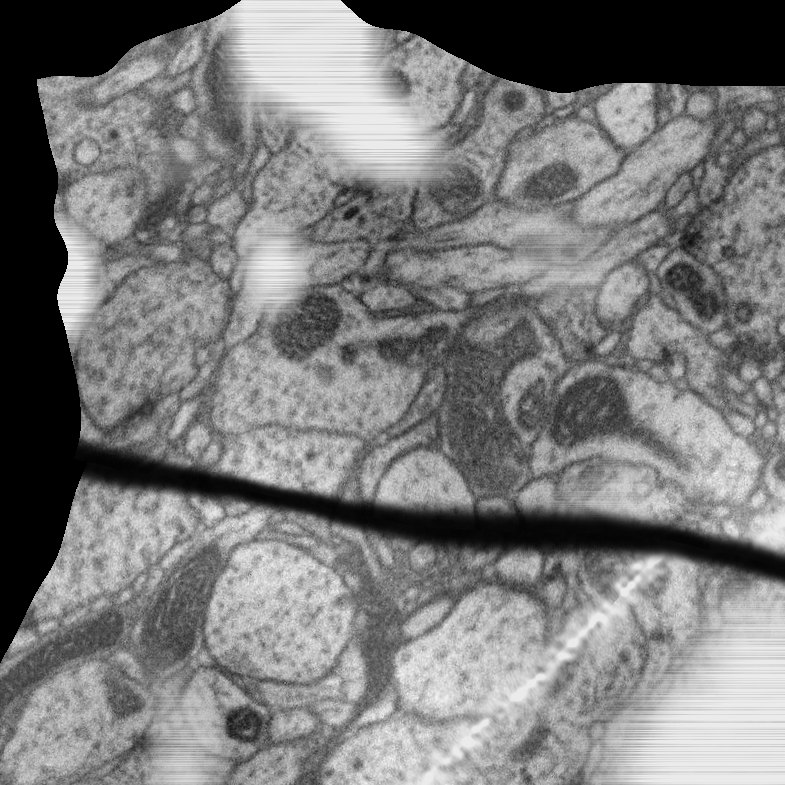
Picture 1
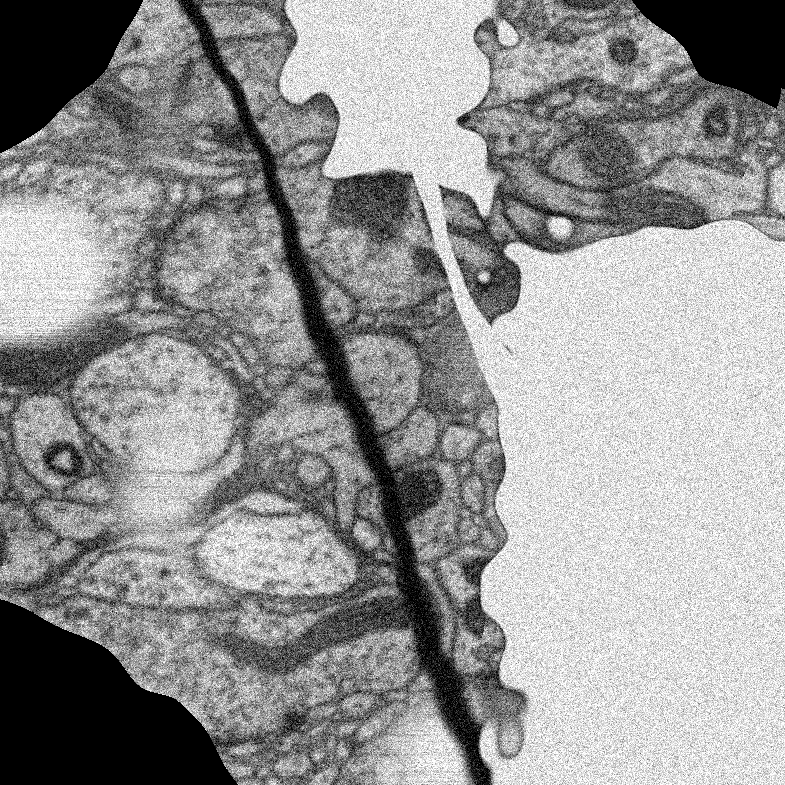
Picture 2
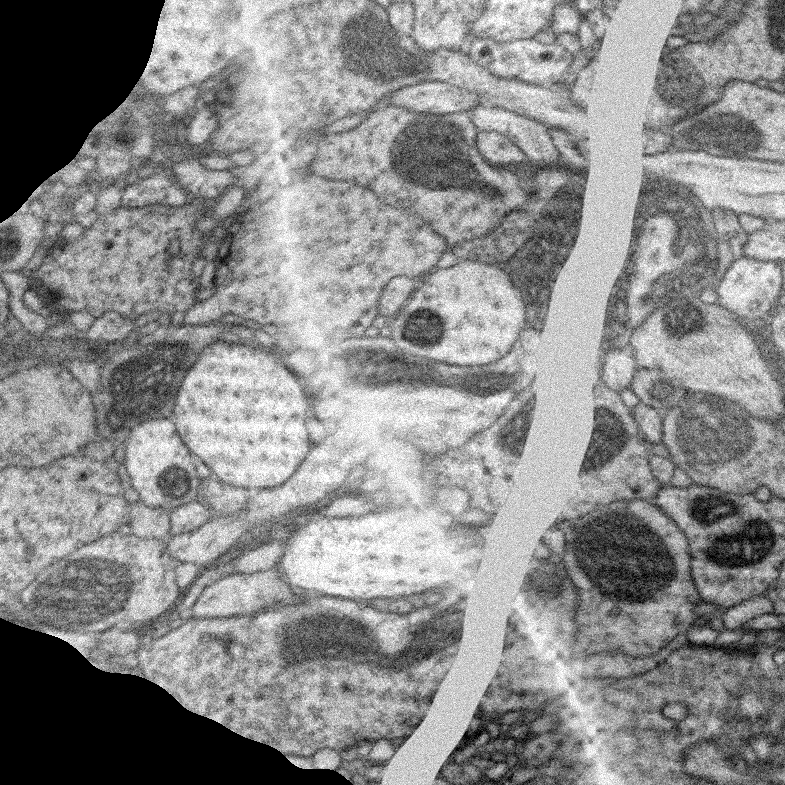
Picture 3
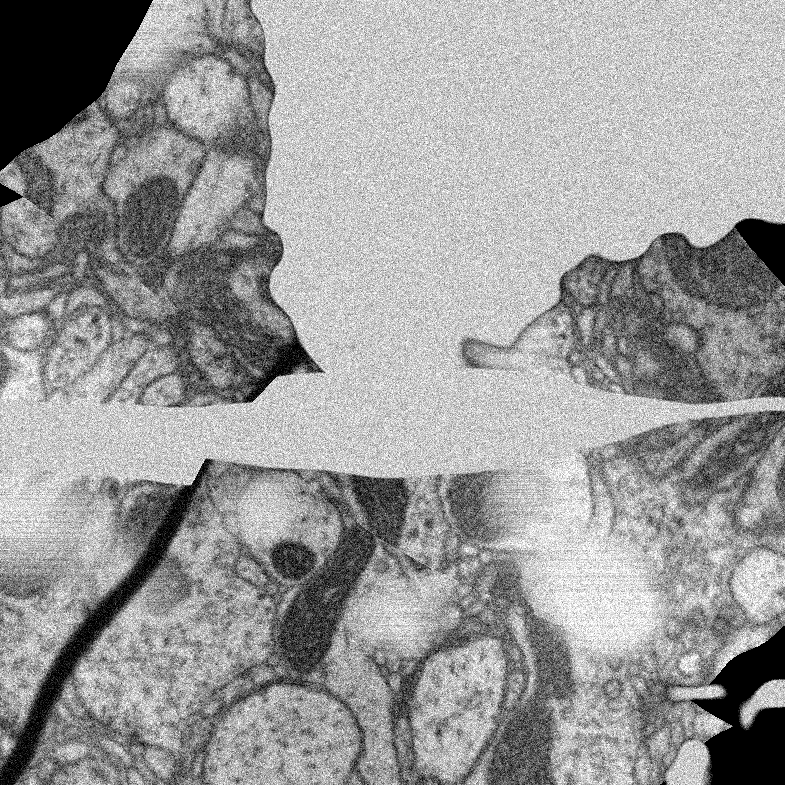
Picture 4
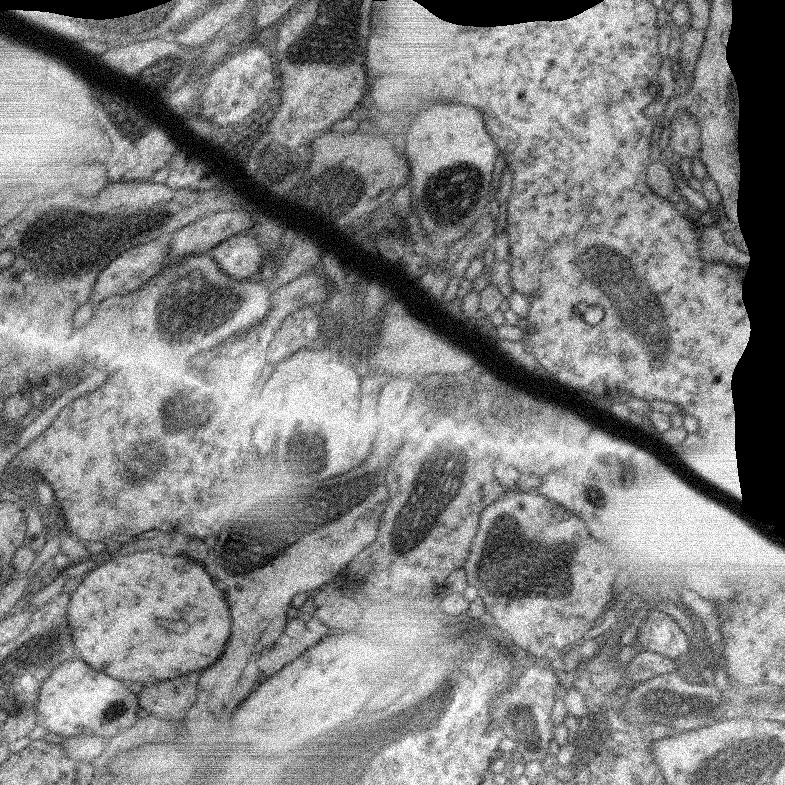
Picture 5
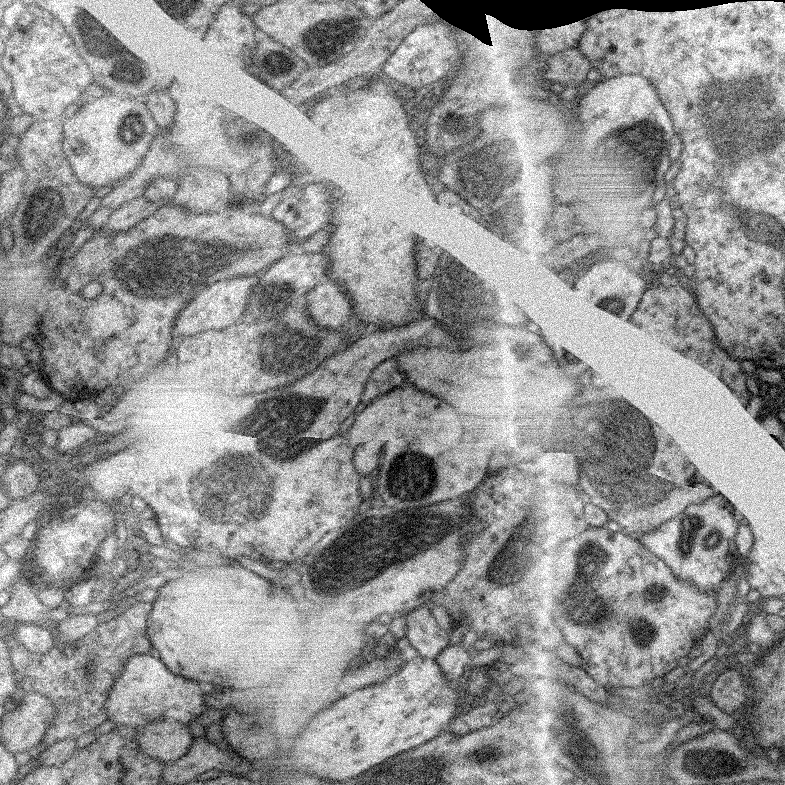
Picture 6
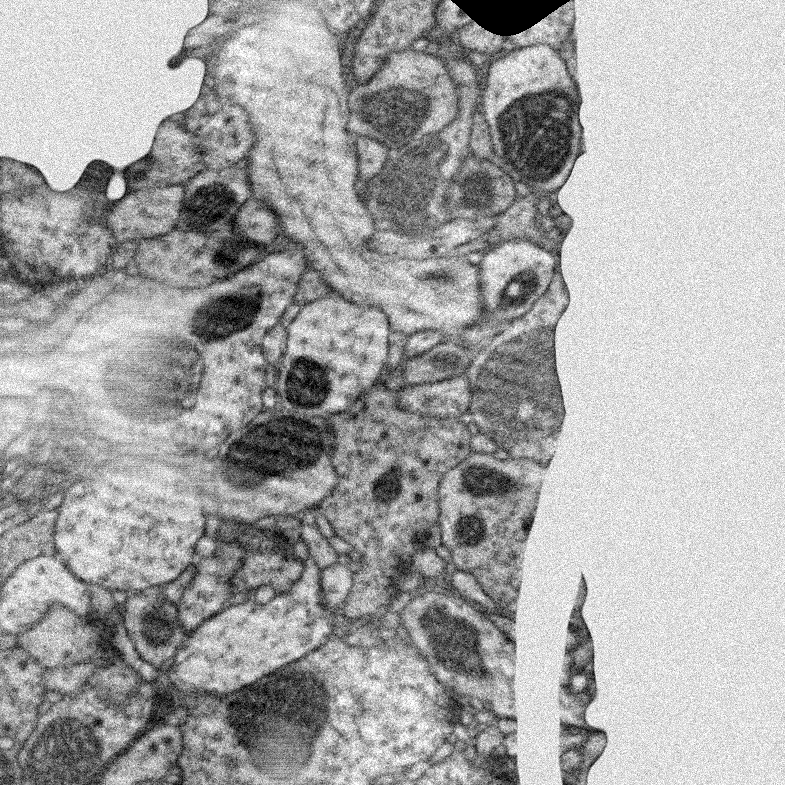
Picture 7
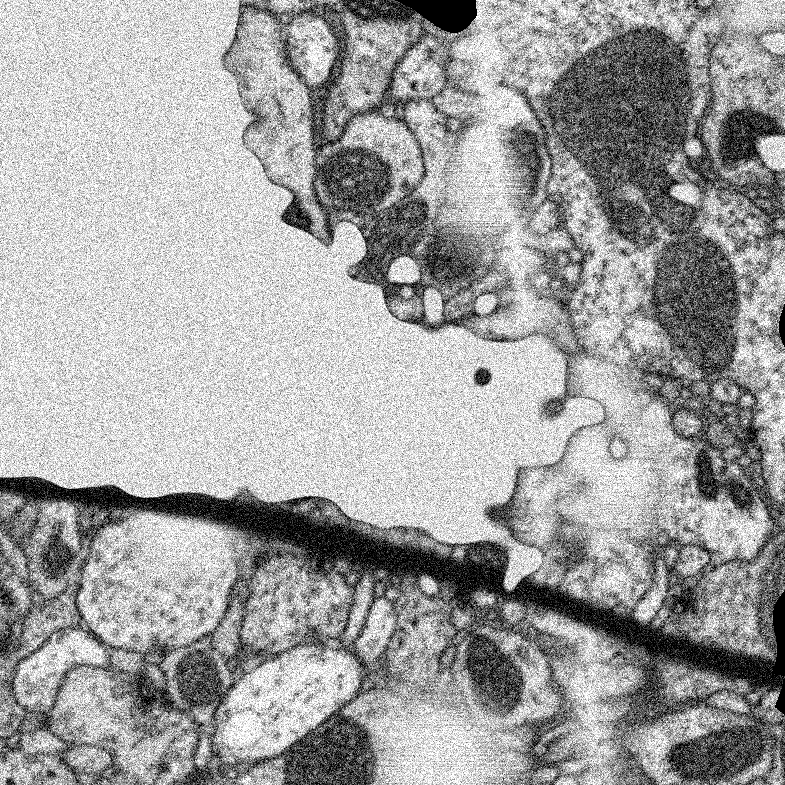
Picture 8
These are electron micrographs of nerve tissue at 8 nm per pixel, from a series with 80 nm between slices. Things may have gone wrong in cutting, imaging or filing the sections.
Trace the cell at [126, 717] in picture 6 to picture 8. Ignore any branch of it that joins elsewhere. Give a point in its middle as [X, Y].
[37, 680]

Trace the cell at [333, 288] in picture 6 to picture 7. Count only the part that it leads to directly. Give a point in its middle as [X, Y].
[255, 222]

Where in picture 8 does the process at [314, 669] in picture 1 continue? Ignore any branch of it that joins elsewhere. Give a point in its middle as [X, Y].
[161, 581]

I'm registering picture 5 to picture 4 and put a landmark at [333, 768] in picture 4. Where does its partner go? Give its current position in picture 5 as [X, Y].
[186, 665]

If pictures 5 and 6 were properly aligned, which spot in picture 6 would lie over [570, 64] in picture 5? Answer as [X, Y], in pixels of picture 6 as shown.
[754, 47]

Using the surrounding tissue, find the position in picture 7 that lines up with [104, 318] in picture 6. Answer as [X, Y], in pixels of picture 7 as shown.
[56, 209]

